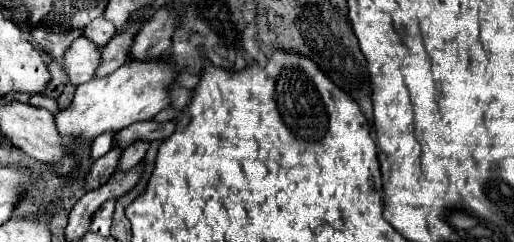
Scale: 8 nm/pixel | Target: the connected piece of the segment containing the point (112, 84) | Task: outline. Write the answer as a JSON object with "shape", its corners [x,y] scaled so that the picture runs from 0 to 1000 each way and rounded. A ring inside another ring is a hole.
{"shape":[[[290,248],[290,256],[247,256],[228,298],[173,331],[150,355],[142,417],[130,455],[119,455],[107,479],[119,562],[138,562],[146,587],[177,587],[208,537],[235,537],[274,496],[294,496],[305,463],[333,430],[333,347],[340,339],[344,298],[325,248]]]}

